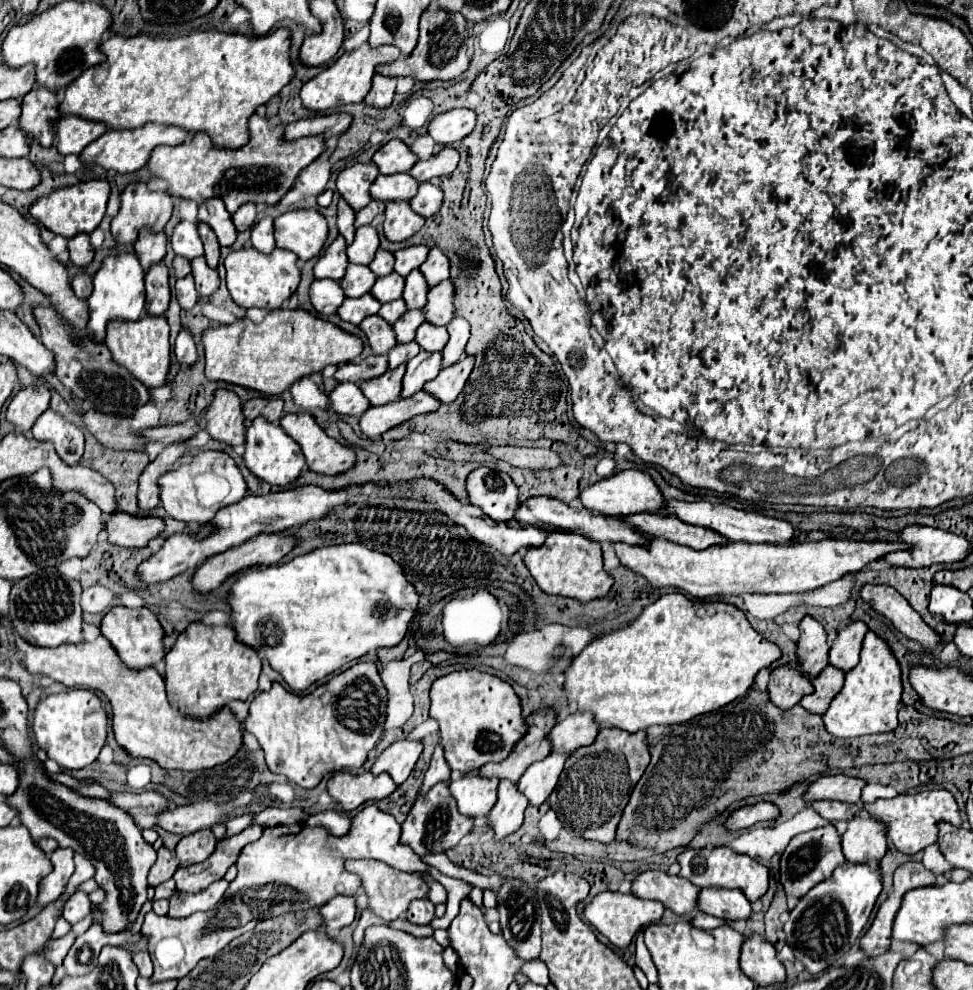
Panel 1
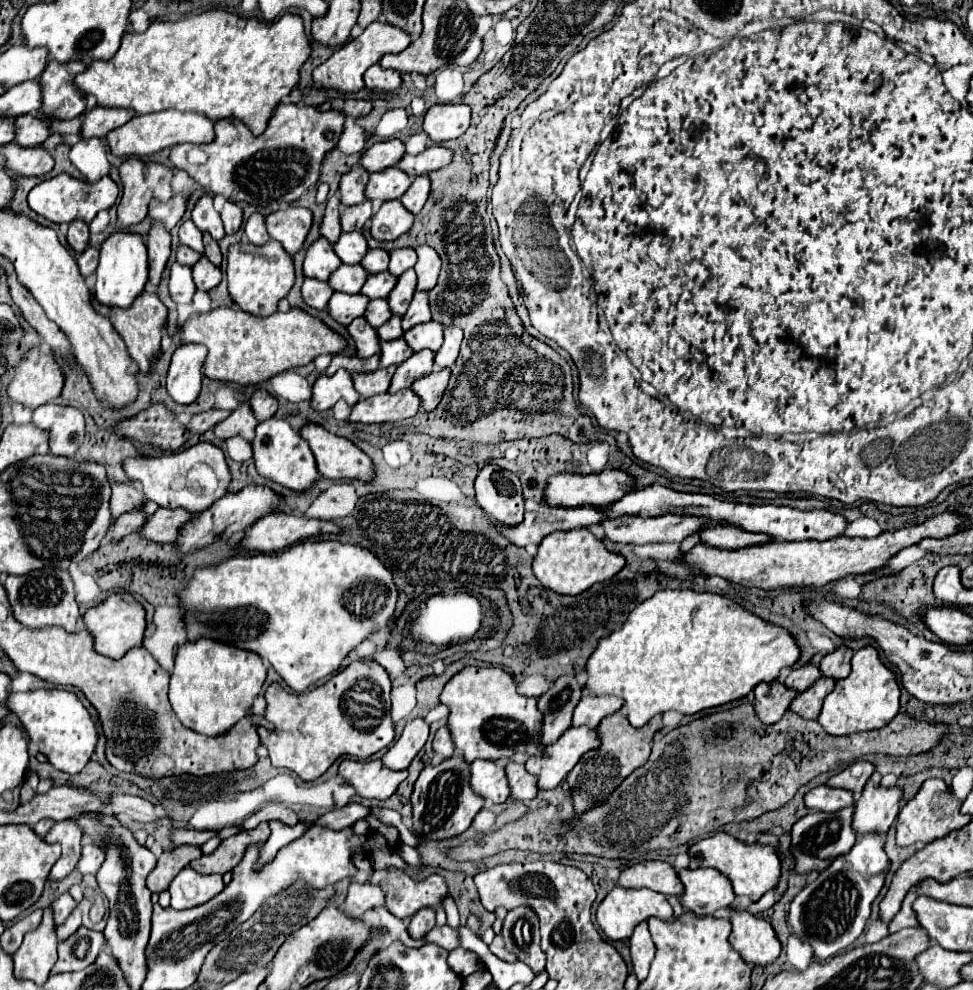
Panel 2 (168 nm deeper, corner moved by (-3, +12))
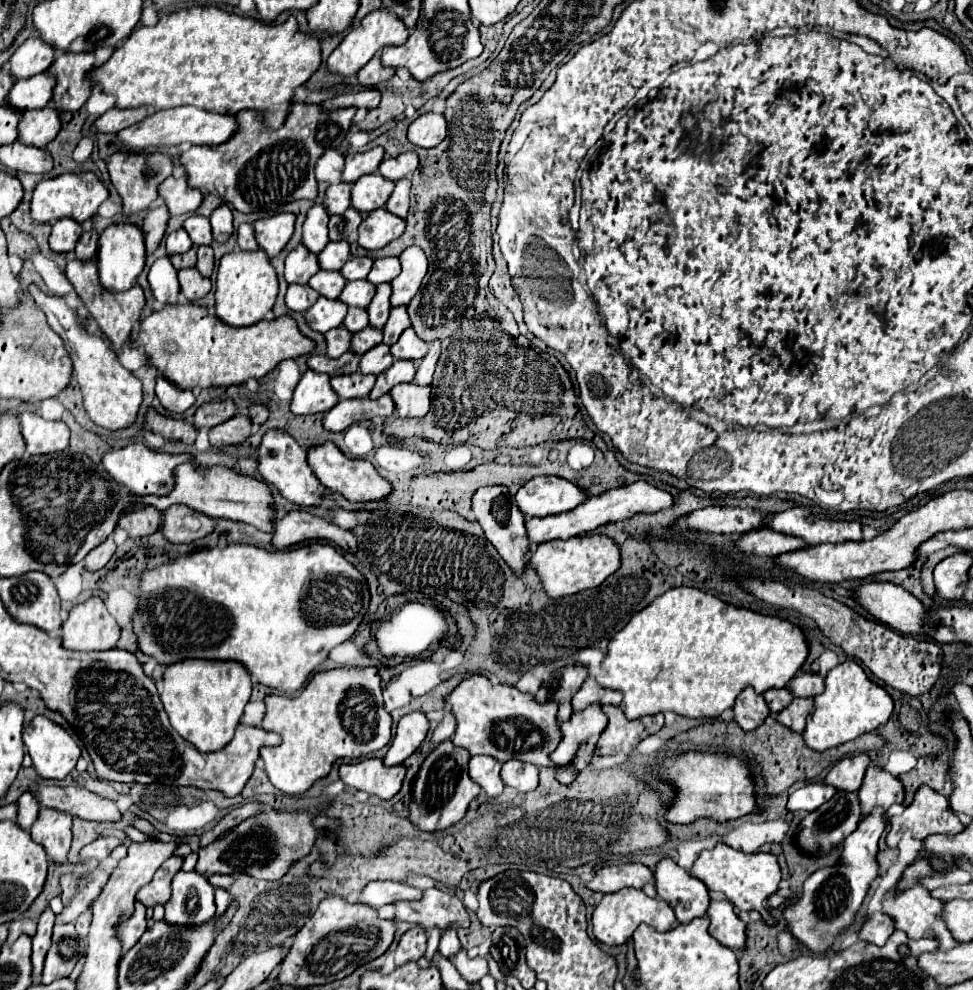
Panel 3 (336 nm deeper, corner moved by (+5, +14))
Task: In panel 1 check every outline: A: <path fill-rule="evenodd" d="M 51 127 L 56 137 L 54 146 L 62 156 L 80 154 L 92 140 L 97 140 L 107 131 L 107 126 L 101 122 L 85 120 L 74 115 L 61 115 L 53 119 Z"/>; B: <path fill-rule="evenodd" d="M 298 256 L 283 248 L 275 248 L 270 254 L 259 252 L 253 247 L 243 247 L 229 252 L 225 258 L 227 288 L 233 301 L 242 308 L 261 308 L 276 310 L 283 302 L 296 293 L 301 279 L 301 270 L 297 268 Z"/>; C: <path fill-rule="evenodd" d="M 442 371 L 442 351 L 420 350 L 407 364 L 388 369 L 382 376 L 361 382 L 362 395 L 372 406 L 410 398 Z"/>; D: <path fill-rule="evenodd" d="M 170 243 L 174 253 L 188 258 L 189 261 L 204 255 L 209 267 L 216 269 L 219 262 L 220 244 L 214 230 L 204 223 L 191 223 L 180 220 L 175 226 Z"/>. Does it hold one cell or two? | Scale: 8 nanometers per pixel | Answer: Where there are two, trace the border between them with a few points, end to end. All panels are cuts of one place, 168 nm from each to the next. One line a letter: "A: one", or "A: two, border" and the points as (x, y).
A: one
B: one
C: two, border (406, 364), (401, 380), (401, 398)
D: two, border (196, 224), (200, 239), (204, 254)

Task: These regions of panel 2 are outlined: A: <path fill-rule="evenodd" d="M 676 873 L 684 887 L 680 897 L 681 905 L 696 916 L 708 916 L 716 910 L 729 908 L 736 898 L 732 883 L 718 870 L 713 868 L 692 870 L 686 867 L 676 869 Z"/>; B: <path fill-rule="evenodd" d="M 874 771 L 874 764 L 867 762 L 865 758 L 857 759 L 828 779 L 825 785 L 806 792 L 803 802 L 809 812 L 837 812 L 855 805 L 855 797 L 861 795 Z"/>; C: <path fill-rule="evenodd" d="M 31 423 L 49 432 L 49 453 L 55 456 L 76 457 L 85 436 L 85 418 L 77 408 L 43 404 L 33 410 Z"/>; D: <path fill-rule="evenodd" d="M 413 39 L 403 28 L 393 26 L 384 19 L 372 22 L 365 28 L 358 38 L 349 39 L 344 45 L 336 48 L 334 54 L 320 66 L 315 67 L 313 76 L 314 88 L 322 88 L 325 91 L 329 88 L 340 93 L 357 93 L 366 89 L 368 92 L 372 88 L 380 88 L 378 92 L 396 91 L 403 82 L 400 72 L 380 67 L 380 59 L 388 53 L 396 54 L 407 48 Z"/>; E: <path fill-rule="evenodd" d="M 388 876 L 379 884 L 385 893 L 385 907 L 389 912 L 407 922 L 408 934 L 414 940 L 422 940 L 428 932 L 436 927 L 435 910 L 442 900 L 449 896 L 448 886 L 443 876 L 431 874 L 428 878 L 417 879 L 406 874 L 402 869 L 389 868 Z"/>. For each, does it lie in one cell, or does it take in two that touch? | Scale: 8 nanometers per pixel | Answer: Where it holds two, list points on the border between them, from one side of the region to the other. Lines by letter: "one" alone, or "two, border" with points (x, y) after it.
A: one
B: two, border (825, 784), (847, 789), (855, 796)
C: one
D: two, border (378, 63), (374, 63), (363, 74), (362, 78), (365, 88)
E: two, border (434, 911), (430, 907), (422, 907), (407, 920)

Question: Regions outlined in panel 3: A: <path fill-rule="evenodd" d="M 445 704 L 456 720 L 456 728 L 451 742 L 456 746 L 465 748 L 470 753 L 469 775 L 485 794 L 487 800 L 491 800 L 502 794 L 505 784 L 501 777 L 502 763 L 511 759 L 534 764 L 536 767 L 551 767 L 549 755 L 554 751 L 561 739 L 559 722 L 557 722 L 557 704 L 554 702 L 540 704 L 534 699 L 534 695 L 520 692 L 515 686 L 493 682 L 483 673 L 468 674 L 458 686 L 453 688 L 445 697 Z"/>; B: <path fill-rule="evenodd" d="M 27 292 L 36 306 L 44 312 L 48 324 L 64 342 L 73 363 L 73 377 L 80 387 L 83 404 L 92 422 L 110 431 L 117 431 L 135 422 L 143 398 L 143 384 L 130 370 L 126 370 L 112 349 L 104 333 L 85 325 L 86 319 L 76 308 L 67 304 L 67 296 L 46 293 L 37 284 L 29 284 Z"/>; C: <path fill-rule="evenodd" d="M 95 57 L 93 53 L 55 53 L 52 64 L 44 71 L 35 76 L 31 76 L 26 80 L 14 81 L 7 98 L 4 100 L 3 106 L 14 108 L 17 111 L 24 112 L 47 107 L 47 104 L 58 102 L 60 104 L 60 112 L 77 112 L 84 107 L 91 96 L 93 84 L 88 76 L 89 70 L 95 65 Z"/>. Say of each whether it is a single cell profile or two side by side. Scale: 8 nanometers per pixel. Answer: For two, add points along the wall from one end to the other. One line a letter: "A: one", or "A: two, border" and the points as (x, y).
A: two, border (470, 757), (477, 754), (490, 755), (501, 763)
B: one
C: two, border (46, 71), (54, 81), (50, 95), (51, 99)

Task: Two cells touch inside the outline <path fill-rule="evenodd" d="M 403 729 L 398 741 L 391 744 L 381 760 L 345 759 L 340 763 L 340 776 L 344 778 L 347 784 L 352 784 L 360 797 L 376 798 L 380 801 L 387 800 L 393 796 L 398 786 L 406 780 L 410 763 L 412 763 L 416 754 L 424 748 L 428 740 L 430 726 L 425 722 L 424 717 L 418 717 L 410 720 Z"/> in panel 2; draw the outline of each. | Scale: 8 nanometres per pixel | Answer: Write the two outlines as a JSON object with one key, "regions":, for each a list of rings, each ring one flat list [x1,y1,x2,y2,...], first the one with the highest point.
{"regions":[[[418,717,410,720,403,729,398,741,391,744,382,758,382,763,390,770,408,769,416,754,424,748,430,726,425,722,424,717]],[[345,759,340,763,340,776,347,784,352,784,360,797,383,801,393,796,408,772,390,770,382,759]]]}

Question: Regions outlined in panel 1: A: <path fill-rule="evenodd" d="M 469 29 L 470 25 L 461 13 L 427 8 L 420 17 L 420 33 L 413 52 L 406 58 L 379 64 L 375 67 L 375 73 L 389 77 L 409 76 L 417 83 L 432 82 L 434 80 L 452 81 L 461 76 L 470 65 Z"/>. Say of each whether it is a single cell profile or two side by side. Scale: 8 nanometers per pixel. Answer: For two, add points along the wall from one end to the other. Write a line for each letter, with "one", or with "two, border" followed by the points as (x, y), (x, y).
A: one

